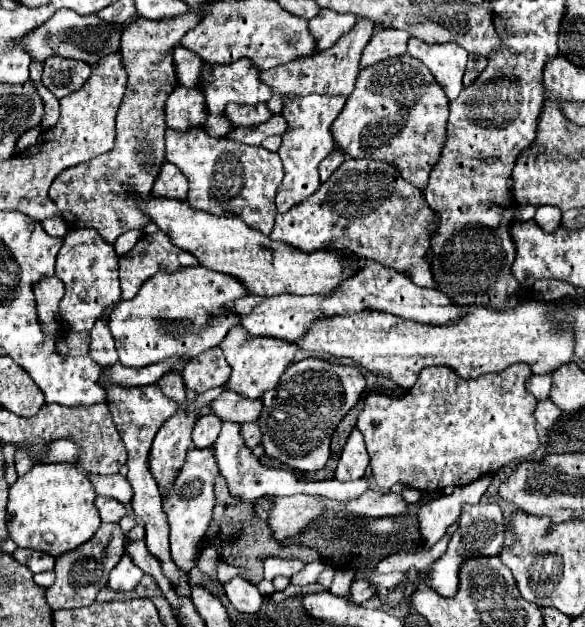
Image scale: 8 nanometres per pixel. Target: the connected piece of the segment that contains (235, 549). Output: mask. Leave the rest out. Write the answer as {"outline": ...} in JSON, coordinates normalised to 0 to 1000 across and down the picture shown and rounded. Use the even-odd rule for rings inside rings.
{"outline":[[[374,759],[371,772],[368,772],[368,791],[371,791],[371,807],[368,807],[368,829],[374,829],[374,839],[388,842],[388,829],[398,829],[398,852],[388,852],[388,864],[391,864],[391,887],[378,893],[395,900],[395,903],[409,903],[419,906],[422,925],[429,925],[432,931],[439,931],[450,922],[450,893],[456,887],[474,887],[474,890],[487,890],[487,893],[518,893],[518,896],[538,896],[545,893],[545,880],[535,874],[518,874],[518,871],[480,871],[470,868],[470,861],[463,861],[463,848],[456,848],[456,810],[463,810],[463,794],[443,794],[436,801],[405,801],[398,791],[391,791],[391,778],[388,769],[381,766],[381,759]]]}

